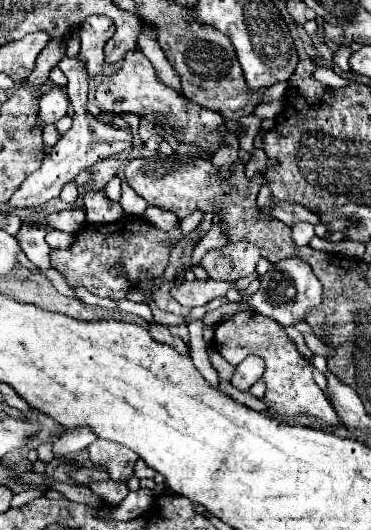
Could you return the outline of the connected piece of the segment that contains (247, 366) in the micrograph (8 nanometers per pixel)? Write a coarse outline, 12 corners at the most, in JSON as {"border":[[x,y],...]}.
{"border":[[249,355],[235,367],[231,383],[249,391],[265,371],[265,361]]}

